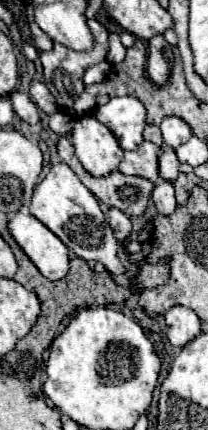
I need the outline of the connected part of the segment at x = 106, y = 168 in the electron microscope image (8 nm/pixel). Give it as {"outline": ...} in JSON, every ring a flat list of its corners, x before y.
{"outline":[[78,118,70,132,70,142,76,148,76,156,88,174,98,178,118,170,124,150,100,120]]}

